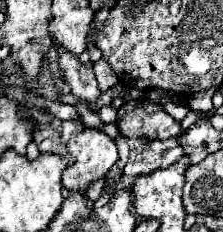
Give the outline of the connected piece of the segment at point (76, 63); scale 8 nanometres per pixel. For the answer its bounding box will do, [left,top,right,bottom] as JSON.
[57,47,101,103]

